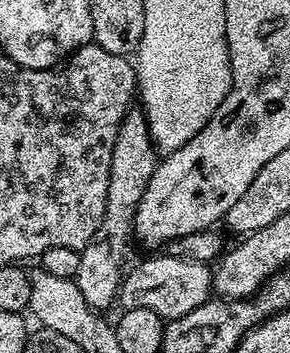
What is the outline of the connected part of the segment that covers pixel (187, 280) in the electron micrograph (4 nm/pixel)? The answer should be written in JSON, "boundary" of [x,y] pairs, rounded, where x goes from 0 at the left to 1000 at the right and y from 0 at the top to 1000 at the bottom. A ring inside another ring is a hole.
{"boundary":[[[559,722],[479,742],[448,773],[441,765],[421,782],[410,864],[421,878],[507,870],[507,881],[534,881],[559,904],[600,909],[724,850],[731,830],[734,776],[710,742]]]}

